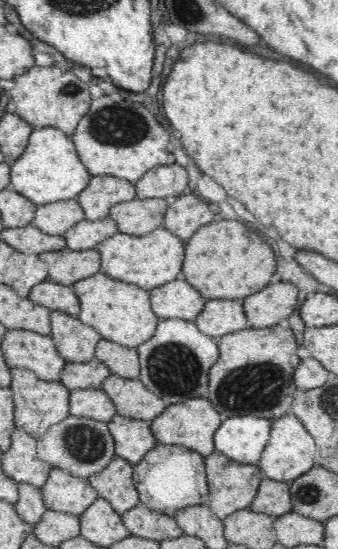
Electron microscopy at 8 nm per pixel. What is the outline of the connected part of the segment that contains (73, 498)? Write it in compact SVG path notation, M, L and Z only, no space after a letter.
M53 467L40 488L47 509L78 516L91 502L98 499L98 492L87 478L73 476L70 472Z

